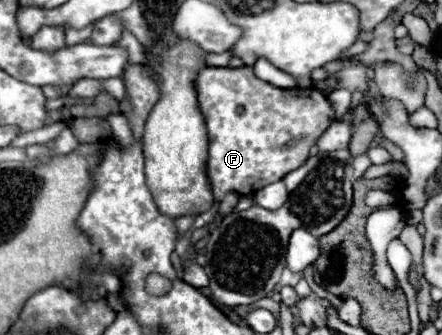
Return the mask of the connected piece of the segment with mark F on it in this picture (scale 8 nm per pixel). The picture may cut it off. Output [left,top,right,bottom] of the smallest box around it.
[195,68,335,202]

